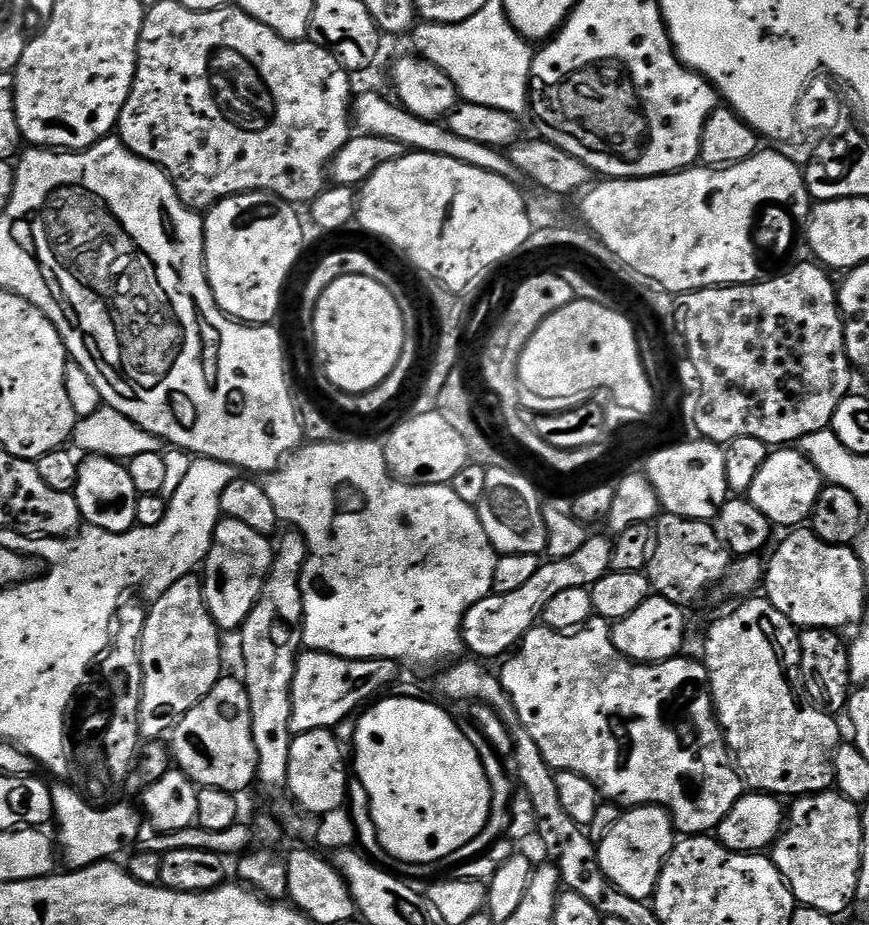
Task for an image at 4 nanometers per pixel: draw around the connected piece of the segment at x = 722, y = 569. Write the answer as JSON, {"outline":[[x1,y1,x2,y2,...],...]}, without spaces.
{"outline":[[661,515,655,521,656,541,646,569,648,583,655,595,681,606,689,606,711,584,725,579,734,557,722,542,719,531,709,521,687,520,681,516]]}

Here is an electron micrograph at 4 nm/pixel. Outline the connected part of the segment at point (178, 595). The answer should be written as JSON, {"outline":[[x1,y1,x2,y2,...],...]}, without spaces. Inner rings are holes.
{"outline":[[193,574,174,582,166,594,151,601,147,609,148,617,140,639,140,657,142,658,142,706,138,713,140,719,139,739,144,742,156,742,167,737,176,723,183,718,214,686,220,681,224,668,224,652,220,649,222,633,216,627,214,618,204,601,204,589,199,575]]}

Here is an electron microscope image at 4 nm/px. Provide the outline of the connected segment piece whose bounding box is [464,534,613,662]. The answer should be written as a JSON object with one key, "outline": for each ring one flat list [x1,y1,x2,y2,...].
{"outline":[[589,535,586,546,570,554,570,558,545,559,540,569,520,589,514,590,514,594,493,594,470,606,464,615,465,649,481,661,499,661,519,645,531,628,541,623,546,606,556,595,562,594,562,590,591,589,612,567,613,541,604,536]]}

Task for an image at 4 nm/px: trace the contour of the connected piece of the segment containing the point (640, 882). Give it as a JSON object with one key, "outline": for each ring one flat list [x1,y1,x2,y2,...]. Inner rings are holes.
{"outline":[[645,804,639,808,628,808,614,822,614,830,599,841,600,868,630,898,651,901,656,894,656,883,662,874,662,866,671,854,678,839,676,827,672,825,672,813,655,804]]}

